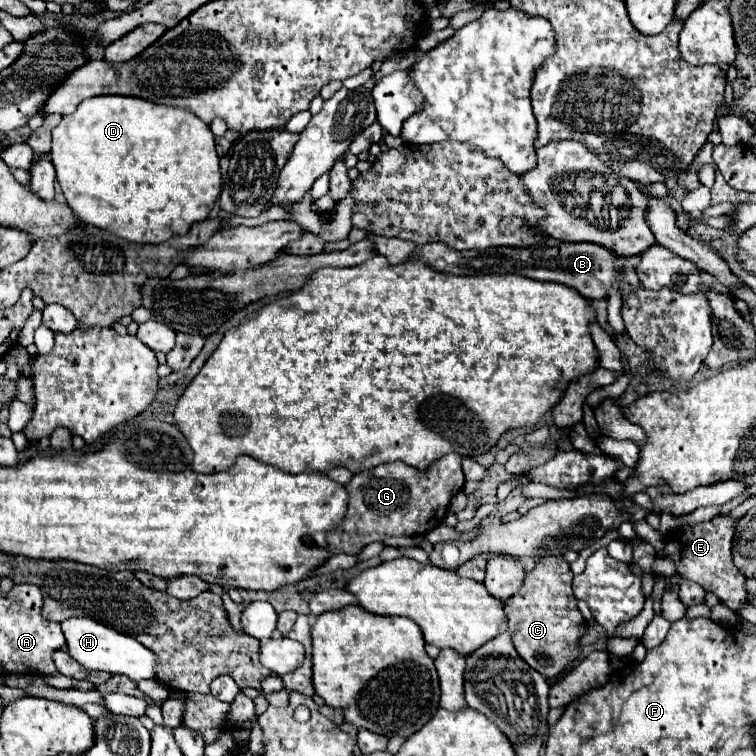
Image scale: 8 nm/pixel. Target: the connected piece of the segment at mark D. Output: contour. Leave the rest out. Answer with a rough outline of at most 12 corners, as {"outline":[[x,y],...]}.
{"outline":[[86,98],[52,130],[84,222],[162,244],[206,220],[214,134],[188,110]]}

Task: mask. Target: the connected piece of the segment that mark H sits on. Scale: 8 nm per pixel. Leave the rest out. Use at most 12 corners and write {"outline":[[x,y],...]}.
{"outline":[[92,618],[62,622],[86,670],[156,676],[156,656]]}

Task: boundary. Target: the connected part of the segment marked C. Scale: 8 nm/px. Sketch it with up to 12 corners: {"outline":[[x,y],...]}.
{"outline":[[546,556],[508,598],[522,660],[552,680],[588,624],[572,570]]}

